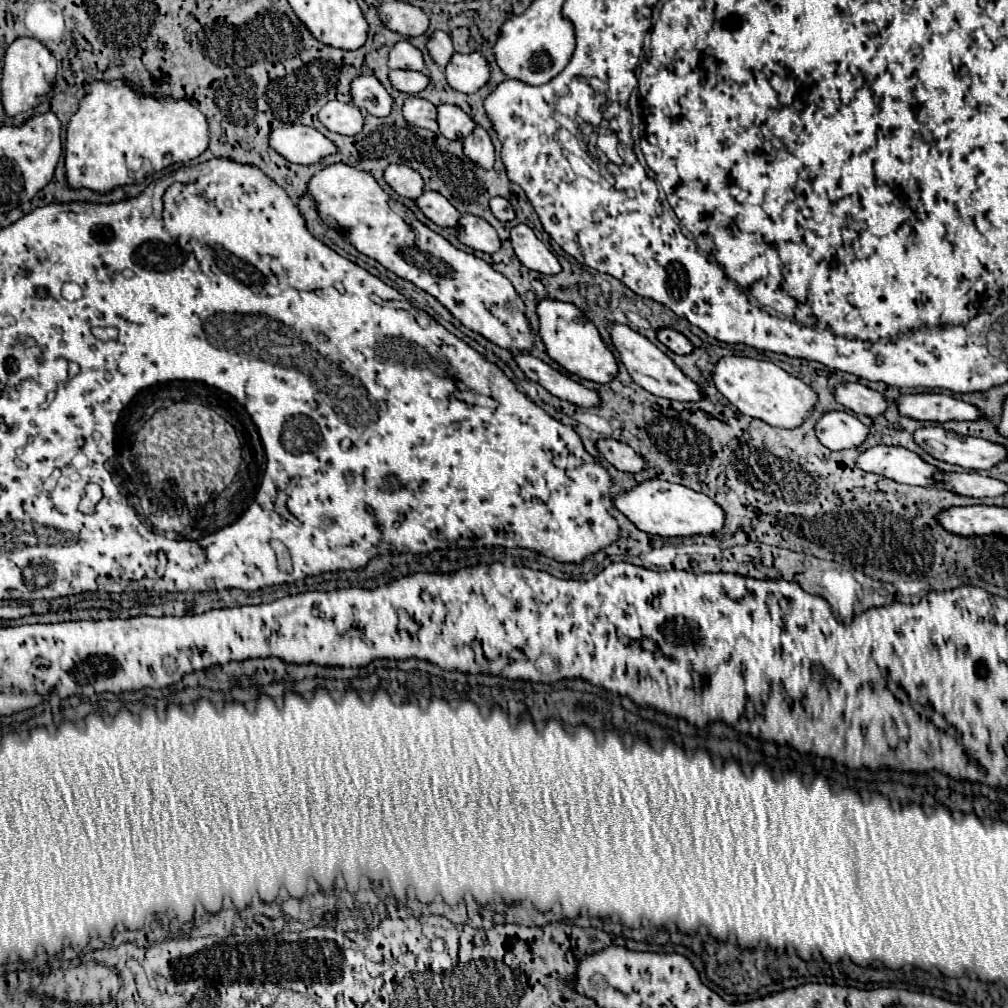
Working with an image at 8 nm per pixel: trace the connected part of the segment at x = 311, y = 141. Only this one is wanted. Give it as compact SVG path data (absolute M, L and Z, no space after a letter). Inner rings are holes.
M304 125L278 127L276 131L270 131L268 145L284 159L298 165L318 163L322 157L336 151L334 143L330 143L320 131Z

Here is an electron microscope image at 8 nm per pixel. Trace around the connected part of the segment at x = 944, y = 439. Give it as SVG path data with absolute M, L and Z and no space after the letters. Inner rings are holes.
M920 427L914 431L914 441L934 459L974 471L992 469L1006 459L1006 449L1002 445L986 439L964 437L942 427Z

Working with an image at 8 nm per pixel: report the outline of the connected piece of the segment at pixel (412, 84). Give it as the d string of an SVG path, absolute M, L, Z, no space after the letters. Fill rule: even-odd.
M390 71L388 73L388 79L390 79L390 85L402 93L408 93L408 95L416 95L420 93L426 85L428 85L428 77L418 73L418 71Z

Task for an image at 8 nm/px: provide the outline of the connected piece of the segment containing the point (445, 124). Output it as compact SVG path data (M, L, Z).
M438 105L438 131L446 139L464 139L474 131L474 121L454 105Z

